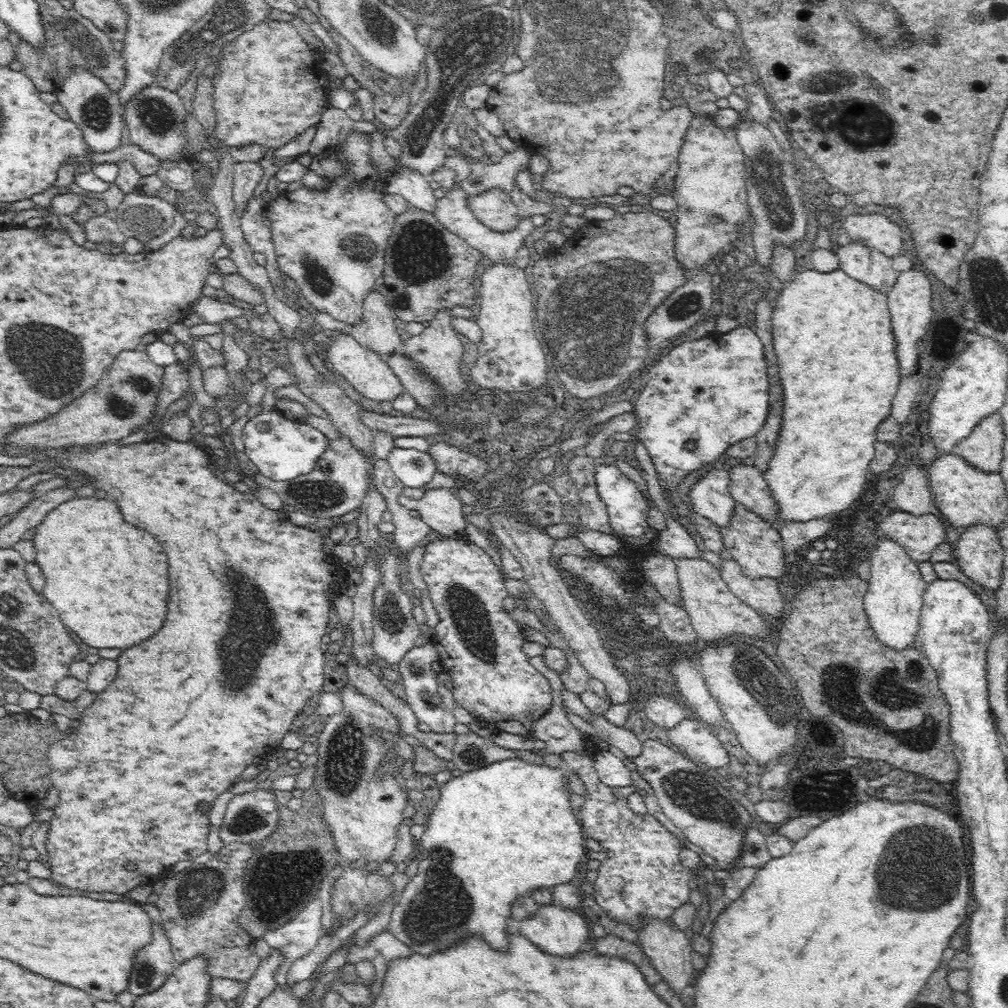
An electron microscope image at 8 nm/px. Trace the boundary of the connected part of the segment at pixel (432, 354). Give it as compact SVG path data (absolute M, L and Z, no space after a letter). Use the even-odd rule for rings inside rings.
M446 308L440 313L440 318L436 318L434 322L429 322L428 330L424 330L424 334L420 336L412 335L412 338L406 342L405 354L420 368L420 374L426 374L427 378L436 380L442 386L442 392L446 396L458 396L466 390L466 382L460 378L458 372L458 364L462 360L464 347L454 331L452 321L454 316L452 309ZM426 340L426 344L422 344Z

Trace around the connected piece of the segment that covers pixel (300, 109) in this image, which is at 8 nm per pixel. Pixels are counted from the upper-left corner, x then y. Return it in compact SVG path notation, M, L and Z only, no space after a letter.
M269 19L262 21L249 31L235 37L222 48L213 81L212 104L216 110L218 124L216 136L226 147L237 149L249 145L261 145L268 151L280 149L293 142L307 129L322 122L329 104L331 75L324 72L323 57L298 33L290 21Z

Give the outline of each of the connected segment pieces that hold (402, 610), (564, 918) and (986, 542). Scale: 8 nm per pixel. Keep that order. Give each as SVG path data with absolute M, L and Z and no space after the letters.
M386 554L386 560L382 564L384 572L384 584L376 588L372 594L374 600L374 620L372 621L372 640L376 656L380 660L387 661L391 668L400 666L400 662L408 656L408 651L416 646L416 641L421 636L420 628L413 618L413 605L402 590L400 590L400 578L398 572L402 570L400 560L396 554Z
M554 904L540 905L531 917L520 921L520 932L535 946L554 956L574 956L581 952L587 947L589 927L591 923L578 910L562 908Z
M971 525L966 532L960 536L960 540L956 542L956 550L954 556L958 560L959 570L968 578L972 579L976 584L986 588L986 592L998 589L1002 580L1002 545L998 540L996 530L989 525Z

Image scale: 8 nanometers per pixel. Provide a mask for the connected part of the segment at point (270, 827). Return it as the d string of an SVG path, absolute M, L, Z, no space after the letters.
M254 789L234 795L219 827L224 844L260 844L277 831L278 807L271 791Z

